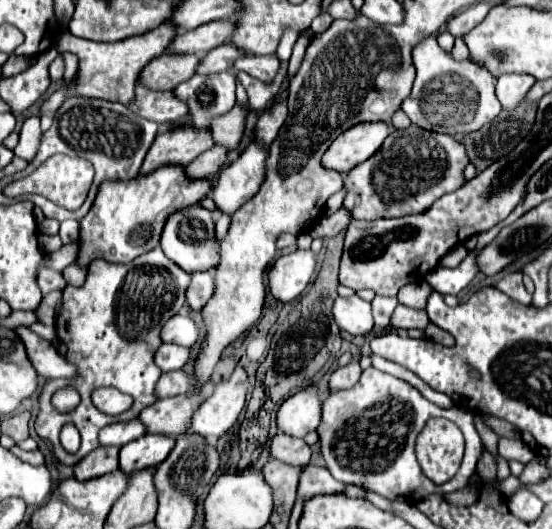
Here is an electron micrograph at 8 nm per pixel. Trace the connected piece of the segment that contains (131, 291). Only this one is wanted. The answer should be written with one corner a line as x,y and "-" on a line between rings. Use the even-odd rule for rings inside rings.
155,248
139,258
135,258
133,262
127,262
127,264
115,264
115,262
107,262
107,260
93,260
89,264
89,272
87,272
87,280
81,288
75,288
75,286
65,286
63,288
63,310
57,318
57,324
55,324
55,330
57,330
57,336
59,340
63,340
67,344
67,360
73,362
77,368
79,368
79,376
71,380
71,388
75,388
81,396
81,402
79,406
73,410
73,412
57,412
55,406
51,404
51,398
57,390
61,388
67,388
67,384
63,384
63,380
49,380
39,396
39,402
41,402
41,412
37,414
37,422
35,422
35,432
43,438
43,440
49,440
53,444
53,452
55,456
59,458
61,464
77,464
81,458
85,458
89,452
93,452
95,448
99,448
99,430
107,424
113,424
113,422
123,422
123,420
131,420
131,418
137,418
139,412
151,404
155,404
157,396
155,396
155,384
161,376
161,370
157,368
157,364
153,362
153,356
157,352
157,348
163,344
161,342
161,328
163,324
175,316
183,306
185,306
185,292
187,292
187,284
189,284
191,276
181,270
175,262
171,262
161,248
-
101,386
113,386
117,388
119,392
123,394
129,394
133,398
133,406
123,412
123,414
117,414
117,416
107,416
103,412
99,412
93,402
91,402
91,392
95,388
101,388
-
67,422
73,422
79,432
81,432
81,450
75,452
75,454
69,454
63,450
61,442
59,442
59,432
61,432
61,426
67,424

